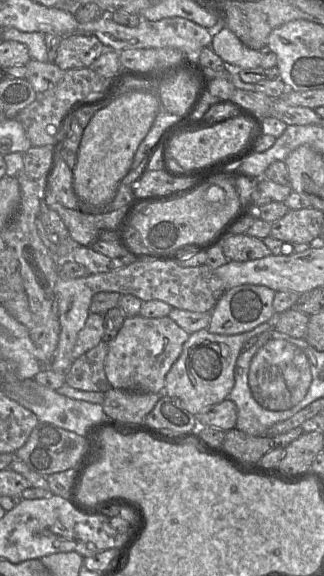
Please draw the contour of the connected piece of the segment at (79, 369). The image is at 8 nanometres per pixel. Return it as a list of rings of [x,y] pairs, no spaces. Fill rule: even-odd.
[[[101,341],[96,347],[74,359],[66,372],[66,384],[82,391],[103,392],[111,389],[105,374],[108,344]]]

